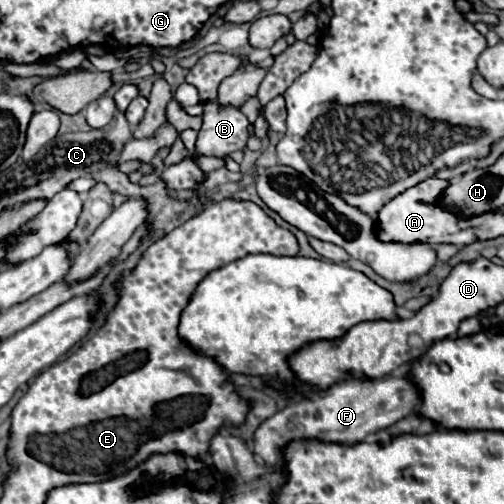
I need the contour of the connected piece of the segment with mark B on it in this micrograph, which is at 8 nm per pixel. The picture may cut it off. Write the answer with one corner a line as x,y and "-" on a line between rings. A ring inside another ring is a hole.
215,101
205,103
203,127
199,131
195,153
197,155
229,155
231,151
245,149
249,137
249,121
235,107
219,107

